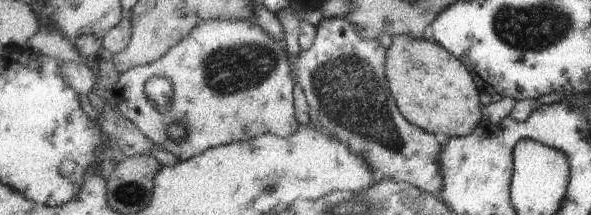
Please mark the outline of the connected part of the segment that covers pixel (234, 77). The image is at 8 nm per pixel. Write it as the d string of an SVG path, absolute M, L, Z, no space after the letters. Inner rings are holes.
M216 20L195 27L185 40L171 48L163 58L119 74L117 86L111 90L115 92L112 100L123 116L129 118L147 138L157 144L157 147L171 152L179 161L186 161L210 148L232 142L245 142L265 133L283 138L294 135L299 130L300 123L296 117L295 87L287 46L283 42L271 38L259 23L253 24L251 20ZM155 76L171 80L175 90L173 102L165 112L155 108L147 96L147 82ZM172 124L181 124L187 130L183 142L171 140L167 128L171 128Z

